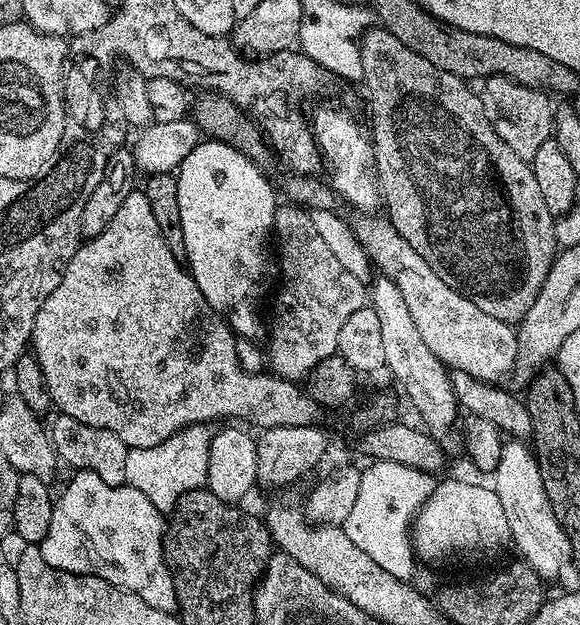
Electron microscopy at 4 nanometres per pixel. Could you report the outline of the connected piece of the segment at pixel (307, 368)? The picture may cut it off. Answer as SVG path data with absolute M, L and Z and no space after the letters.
M290 202L283 208L282 205L275 207L274 232L282 281L278 284L278 301L274 304L278 321L270 328L268 364L274 367L273 375L298 382L301 376L302 379L309 377L324 358L337 353L340 329L367 303L368 292L362 282L340 266L316 226L312 226L312 218L305 207Z

